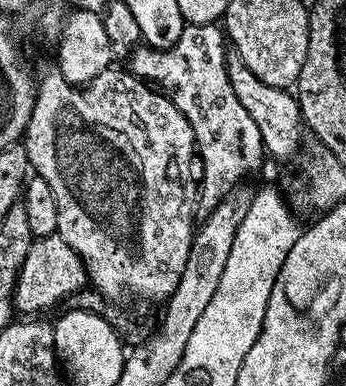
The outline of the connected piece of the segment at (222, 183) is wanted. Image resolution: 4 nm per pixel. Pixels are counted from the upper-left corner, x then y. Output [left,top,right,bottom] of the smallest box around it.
[130,23,264,213]

